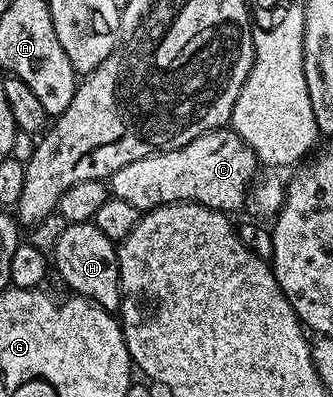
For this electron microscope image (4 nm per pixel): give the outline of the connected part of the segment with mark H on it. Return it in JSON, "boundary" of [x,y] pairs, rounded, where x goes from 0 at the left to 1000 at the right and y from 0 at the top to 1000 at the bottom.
{"boundary":[[[225,557],[207,562],[189,592],[177,594],[153,630],[153,657],[165,670],[165,688],[174,688],[201,715],[210,718],[216,736],[234,748],[258,748],[264,758],[279,758],[297,773],[330,783],[360,781],[363,773],[363,695],[351,670],[351,617],[297,572],[285,572],[276,557]]]}

